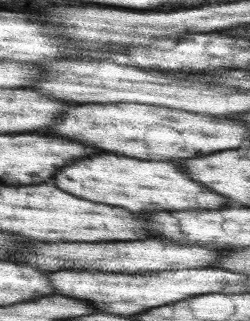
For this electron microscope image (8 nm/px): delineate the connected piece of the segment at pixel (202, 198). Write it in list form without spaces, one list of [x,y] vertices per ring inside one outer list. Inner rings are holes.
[[[96,155],[90,159],[76,161],[74,165],[68,165],[56,173],[56,185],[58,189],[72,193],[76,197],[96,201],[96,203],[108,203],[126,207],[130,211],[188,211],[188,209],[222,209],[228,205],[220,193],[214,193],[200,185],[198,181],[192,181],[184,171],[180,161],[140,161],[134,157],[124,155]]]

